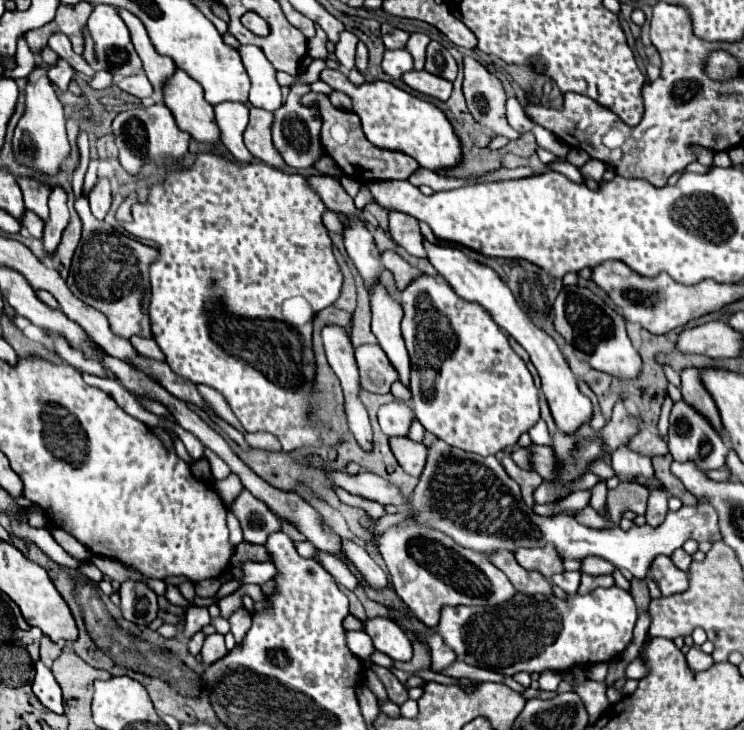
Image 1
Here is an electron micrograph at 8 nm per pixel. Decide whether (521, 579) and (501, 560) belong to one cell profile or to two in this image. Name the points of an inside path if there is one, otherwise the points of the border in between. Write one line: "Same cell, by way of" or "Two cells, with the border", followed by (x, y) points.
Same cell, by way of (511, 568)

